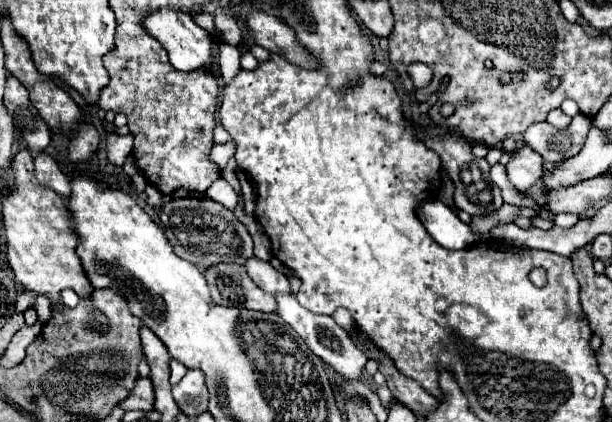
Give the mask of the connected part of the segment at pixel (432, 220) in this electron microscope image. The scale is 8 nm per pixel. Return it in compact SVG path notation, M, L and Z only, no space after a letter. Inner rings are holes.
M442 200L422 202L416 208L416 214L428 234L448 250L462 250L474 242L470 226L466 226Z

